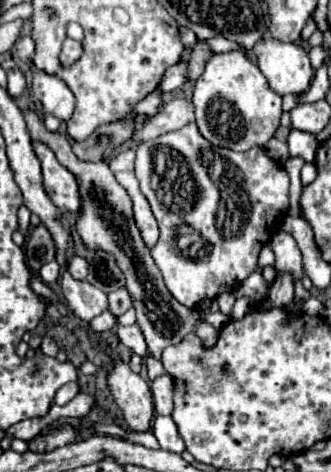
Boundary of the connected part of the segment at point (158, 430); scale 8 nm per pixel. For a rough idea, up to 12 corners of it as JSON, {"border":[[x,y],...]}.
{"border":[[157,416],[153,434],[161,450],[185,452],[171,416]]}

